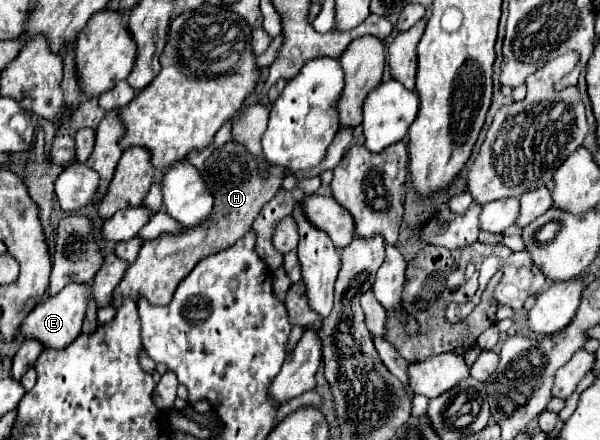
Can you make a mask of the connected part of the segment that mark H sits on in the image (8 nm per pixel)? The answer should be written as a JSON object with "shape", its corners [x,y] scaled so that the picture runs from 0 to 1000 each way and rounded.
{"shape":[[[380,320],[370,334],[363,334],[343,361],[343,370],[337,380],[337,407],[347,420],[347,430],[350,430],[350,439],[357,443],[357,457],[360,457],[350,493],[340,507],[333,507],[327,516],[313,516],[313,520],[307,520],[293,534],[290,530],[270,530],[263,543],[240,548],[230,589],[220,602],[213,602],[210,625],[203,630],[197,652],[190,657],[187,698],[197,698],[200,684],[207,684],[210,675],[230,684],[233,670],[247,675],[247,684],[253,693],[283,689],[300,639],[323,611],[323,602],[337,584],[390,557],[410,525],[417,525],[420,502],[430,493],[437,470],[463,439],[470,407],[480,393],[470,375],[447,370],[443,384],[450,384],[447,389],[450,402],[437,402],[430,393],[433,384],[427,384],[427,380],[433,380],[427,370],[427,357],[417,352],[393,320]]]}

